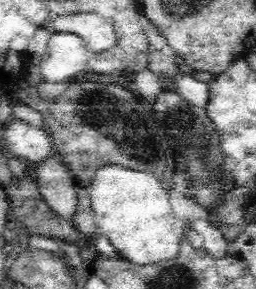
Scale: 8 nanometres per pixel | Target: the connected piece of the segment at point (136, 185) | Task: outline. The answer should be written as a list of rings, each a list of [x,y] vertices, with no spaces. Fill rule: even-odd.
[[[105,165],[97,171],[87,191],[99,231],[97,235],[105,237],[123,261],[131,265],[153,265],[175,259],[181,251],[181,239],[187,235],[189,223],[175,217],[167,191],[155,175],[119,165]]]

